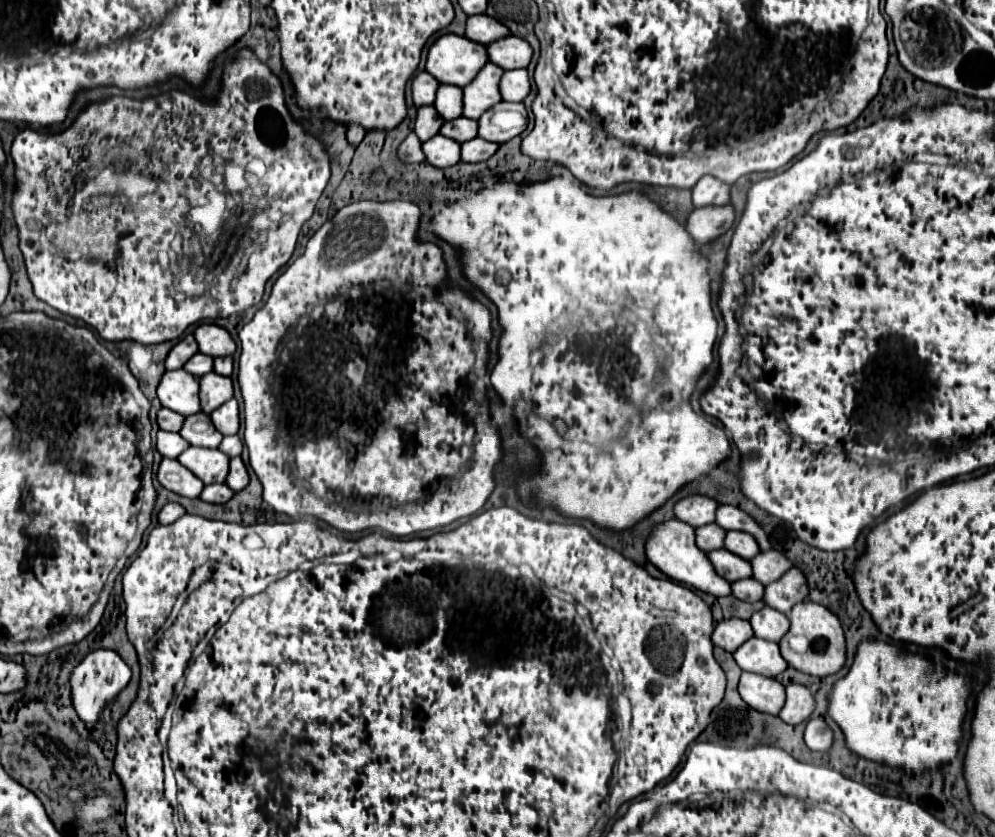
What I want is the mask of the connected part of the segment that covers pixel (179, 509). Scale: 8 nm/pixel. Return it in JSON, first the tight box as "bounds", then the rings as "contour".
{"bounds":[158,503,186,525],"contour":[[[166,503],[166,505],[162,507],[162,511],[158,513],[158,523],[170,525],[170,523],[174,523],[176,519],[180,519],[184,513],[186,513],[186,509],[184,509],[182,505],[178,505],[178,503]]]}

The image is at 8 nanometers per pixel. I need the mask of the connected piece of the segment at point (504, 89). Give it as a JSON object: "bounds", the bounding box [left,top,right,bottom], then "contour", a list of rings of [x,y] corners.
{"bounds":[500,69,530,101],"contour":[[[526,69],[506,71],[500,81],[500,93],[504,101],[524,101],[530,93],[530,79]]]}

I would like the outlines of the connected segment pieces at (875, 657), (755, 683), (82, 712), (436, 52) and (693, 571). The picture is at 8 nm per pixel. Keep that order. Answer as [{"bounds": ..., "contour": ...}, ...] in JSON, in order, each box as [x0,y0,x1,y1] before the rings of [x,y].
[{"bounds":[828,641,972,773],"contour":[[[862,641],[848,675],[842,677],[832,689],[828,715],[840,725],[846,735],[848,749],[856,755],[900,767],[906,773],[918,773],[932,765],[936,767],[948,763],[956,757],[970,689],[972,679],[940,669],[922,655],[912,655],[900,647],[880,641]]]},{"bounds":[738,673,786,715],"contour":[[[742,673],[738,691],[742,699],[756,711],[778,715],[780,709],[784,707],[786,695],[784,687],[770,677],[762,677],[756,673]]]},{"bounds":[72,649,130,723],"contour":[[[96,649],[84,657],[84,661],[72,671],[72,703],[78,713],[78,717],[86,723],[94,723],[100,717],[100,711],[112,701],[130,681],[130,667],[124,663],[124,659],[112,651],[112,649]]]},{"bounds":[426,35,488,87],"contour":[[[442,35],[428,51],[426,71],[440,83],[464,87],[488,63],[488,49],[460,35]]]},{"bounds":[646,519,732,597],"contour":[[[672,519],[672,521],[658,525],[654,535],[646,543],[646,555],[664,575],[668,575],[670,579],[674,579],[678,583],[690,585],[690,587],[704,591],[704,593],[710,593],[714,597],[724,597],[724,595],[732,593],[730,583],[714,571],[714,565],[710,563],[708,555],[696,547],[694,527],[688,523]]]}]

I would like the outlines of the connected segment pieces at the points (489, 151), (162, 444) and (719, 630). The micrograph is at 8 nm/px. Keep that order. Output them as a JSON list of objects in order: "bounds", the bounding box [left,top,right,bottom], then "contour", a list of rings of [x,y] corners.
[{"bounds":[462,137,500,163],"contour":[[[482,137],[470,139],[470,141],[462,143],[462,161],[468,161],[468,163],[486,161],[486,159],[490,159],[498,151],[498,147],[500,145],[490,143],[490,141],[482,139]]]},{"bounds":[156,431,190,459],"contour":[[[158,431],[158,443],[156,443],[156,447],[158,447],[158,451],[160,451],[162,457],[178,459],[178,455],[184,453],[184,449],[188,449],[190,445],[178,433]]]},{"bounds":[712,617,754,653],"contour":[[[736,617],[718,623],[714,633],[712,633],[714,645],[718,645],[718,647],[722,647],[724,651],[730,651],[730,653],[734,653],[750,637],[754,637],[750,623],[744,621],[744,619],[736,619]]]}]

